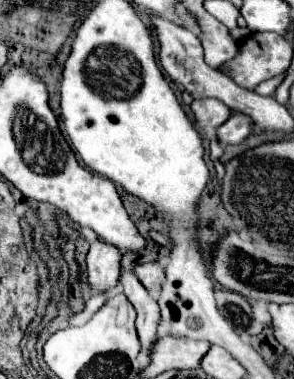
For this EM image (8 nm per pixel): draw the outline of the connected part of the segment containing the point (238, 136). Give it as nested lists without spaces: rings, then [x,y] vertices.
[[[232,115],[228,117],[226,123],[222,123],[216,129],[216,139],[220,141],[222,147],[226,145],[240,145],[248,135],[250,135],[250,125],[252,119],[248,115]]]

